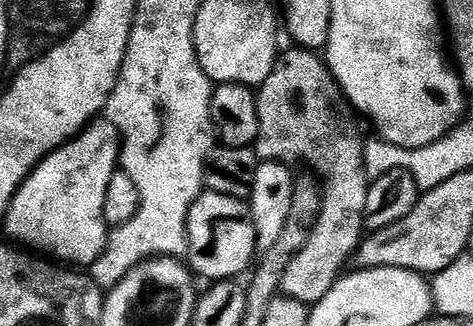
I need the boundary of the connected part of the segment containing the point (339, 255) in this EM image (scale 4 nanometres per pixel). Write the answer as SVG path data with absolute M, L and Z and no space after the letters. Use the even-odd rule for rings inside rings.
M291 48L279 55L274 64L274 68L270 72L270 76L266 76L266 80L258 87L256 94L256 103L258 104L258 136L254 143L256 157L265 162L282 162L285 164L293 164L292 162L305 162L307 169L322 183L322 202L320 204L320 215L314 224L314 228L310 232L310 236L306 240L306 244L302 248L302 252L298 252L298 256L294 256L294 260L290 260L290 268L286 268L286 276L282 276L281 291L287 297L294 300L302 300L303 302L314 304L318 300L322 300L322 296L326 296L326 292L330 292L330 288L345 273L347 262L353 261L354 255L362 239L366 234L364 224L364 209L366 208L366 196L368 195L368 187L370 185L369 176L364 169L364 145L362 138L356 135L356 126L347 118L349 107L346 105L343 90L336 83L336 77L332 71L328 69L327 61L319 53L310 50L301 50L299 48Z

